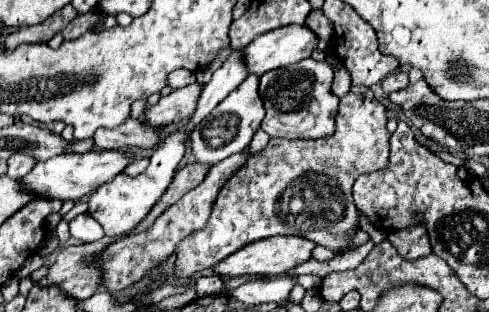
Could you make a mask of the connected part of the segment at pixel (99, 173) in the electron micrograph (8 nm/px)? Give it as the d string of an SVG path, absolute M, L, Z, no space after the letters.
M90 151L90 153L64 153L48 161L38 161L28 175L20 179L20 185L28 195L36 199L60 199L60 201L78 201L84 195L90 195L96 187L108 183L130 163L130 157L122 151Z

